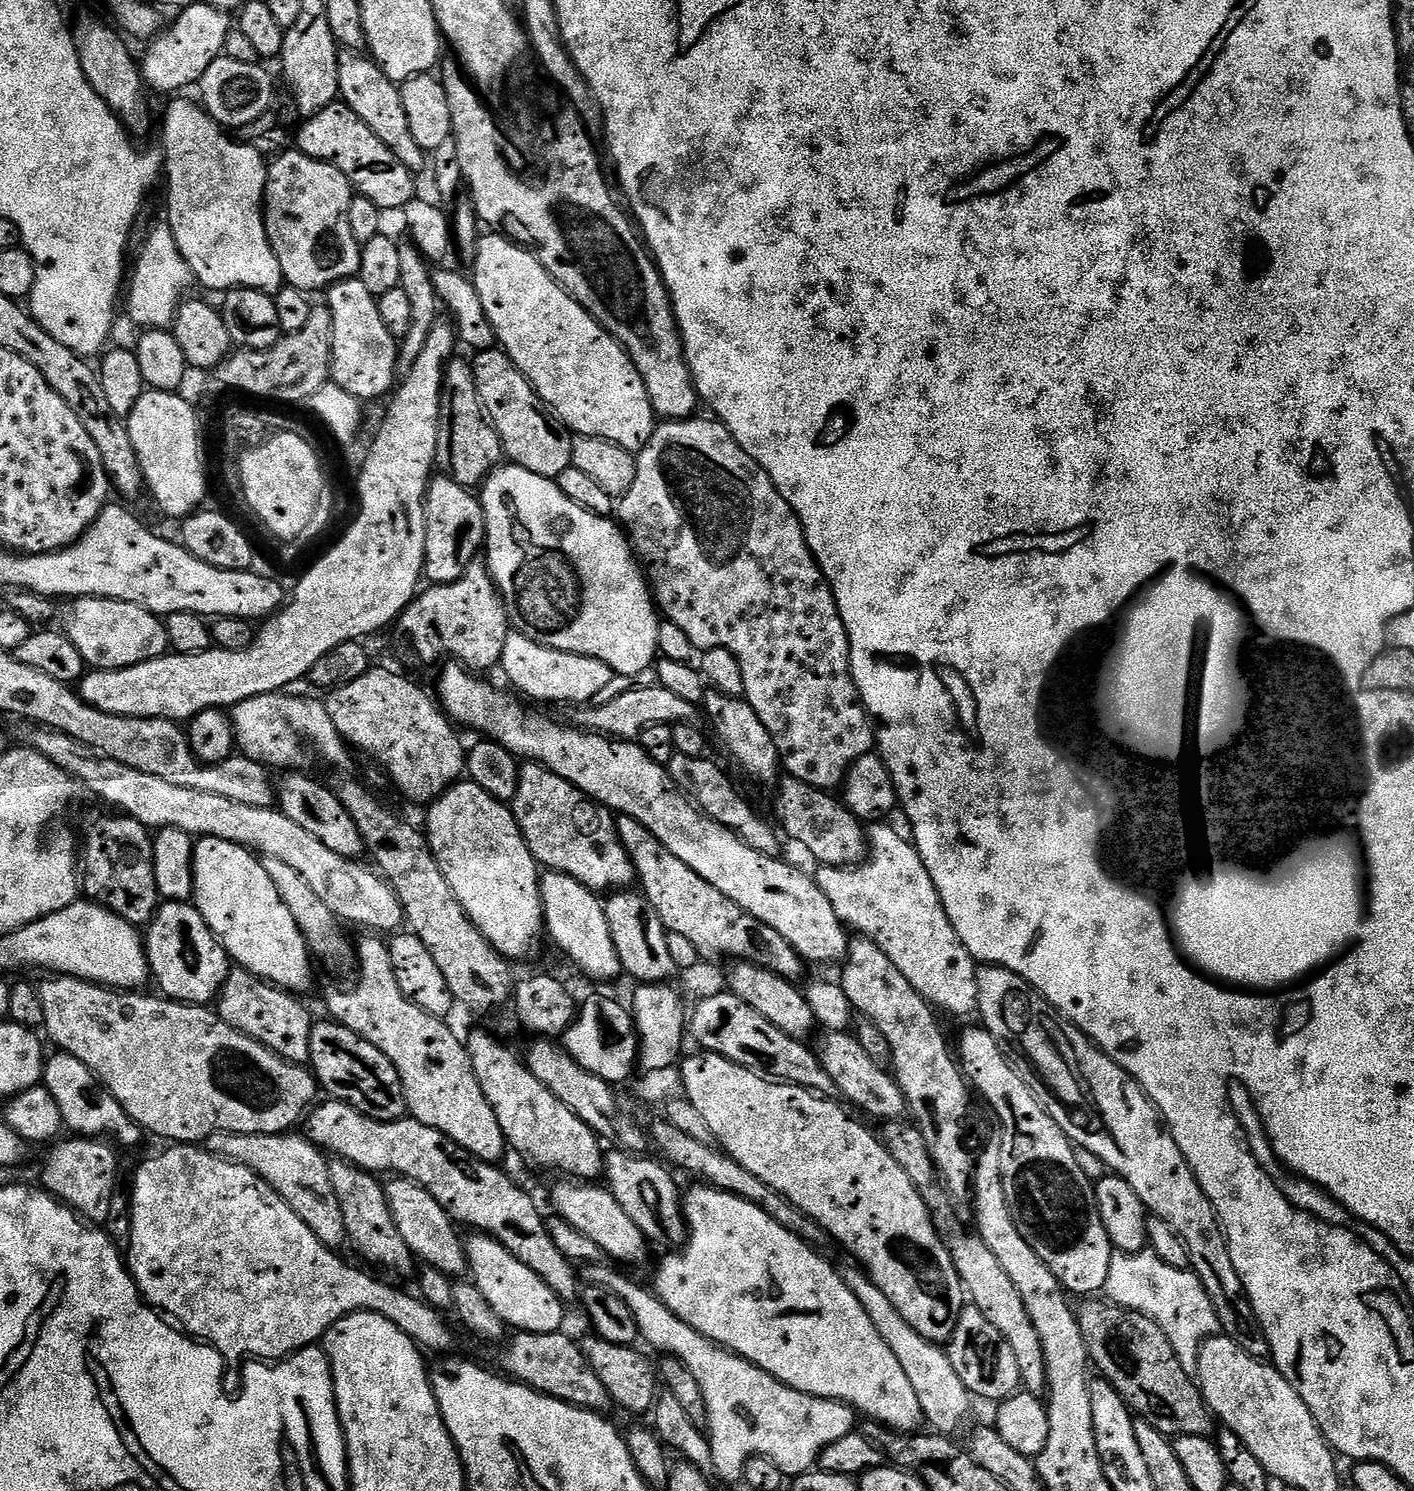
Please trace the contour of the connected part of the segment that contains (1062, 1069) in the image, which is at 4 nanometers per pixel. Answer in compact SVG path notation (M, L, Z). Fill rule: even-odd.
M984 966L979 969L976 973L976 981L978 982L978 1016L981 1016L982 1026L988 1031L988 1033L995 1038L998 1042L998 1046L1003 1052L1008 1056L1008 1060L1012 1063L1013 1068L1019 1070L1021 1078L1027 1082L1030 1086L1030 1090L1036 1093L1038 1102L1046 1111L1050 1114L1050 1118L1054 1118L1054 1122L1058 1122L1060 1129L1068 1135L1069 1140L1072 1141L1073 1145L1077 1149L1089 1152L1092 1156L1097 1156L1102 1163L1105 1164L1107 1171L1109 1173L1121 1176L1126 1183L1134 1190L1134 1194L1138 1194L1138 1198L1142 1198L1145 1209L1151 1215L1162 1218L1166 1221L1172 1229L1179 1234L1181 1242L1186 1246L1188 1251L1188 1263L1190 1265L1191 1271L1195 1272L1197 1278L1202 1282L1202 1286L1206 1290L1206 1294L1210 1298L1210 1302L1214 1306L1214 1310L1218 1314L1220 1319L1220 1327L1222 1329L1223 1335L1230 1337L1230 1339L1236 1343L1239 1348L1246 1350L1246 1354L1255 1356L1257 1358L1264 1358L1269 1355L1269 1350L1267 1344L1264 1343L1263 1339L1258 1335L1258 1325L1255 1316L1252 1314L1252 1303L1245 1298L1244 1287L1242 1282L1238 1278L1238 1270L1234 1270L1234 1262L1230 1262L1230 1250L1228 1249L1228 1240L1224 1236L1224 1230L1220 1226L1220 1219L1216 1216L1216 1211L1211 1202L1206 1198L1206 1194L1202 1190L1202 1186L1196 1180L1195 1174L1190 1170L1190 1166L1186 1162L1186 1158L1182 1154L1182 1150L1178 1150L1178 1146L1174 1142L1172 1133L1167 1131L1165 1125L1162 1123L1162 1117L1156 1110L1155 1104L1149 1100L1148 1095L1146 1095L1140 1088L1140 1083L1137 1080L1133 1080L1132 1075L1126 1070L1122 1070L1116 1063L1111 1060L1109 1056L1100 1048L1097 1048L1083 1032L1080 1032L1071 1024L1070 1021L1065 1020L1035 988L1030 988L1028 983L1022 979L1018 974L1014 974L1010 970L999 966ZM1040 1076L1044 1079L1044 1084L1052 1092L1043 1092L1040 1089Z

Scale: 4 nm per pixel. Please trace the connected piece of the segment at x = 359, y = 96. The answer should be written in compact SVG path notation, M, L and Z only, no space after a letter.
M344 50L340 53L338 62L338 86L340 87L339 99L348 105L366 126L414 174L419 173L419 168L423 166L426 153L418 142L414 142L414 134L410 134L410 122L406 119L406 106L402 106L400 89L397 81L391 80L376 61L369 58L360 50Z

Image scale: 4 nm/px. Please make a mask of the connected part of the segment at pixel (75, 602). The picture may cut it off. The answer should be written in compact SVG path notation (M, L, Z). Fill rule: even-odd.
M82 596L72 598L63 605L62 620L64 625L62 631L64 635L78 646L78 654L82 654L85 665L92 670L107 670L109 668L129 668L138 666L147 660L153 660L165 655L169 651L168 631L164 628L164 620L155 616L150 610L142 606L134 606L130 602L121 600L103 600L101 596Z

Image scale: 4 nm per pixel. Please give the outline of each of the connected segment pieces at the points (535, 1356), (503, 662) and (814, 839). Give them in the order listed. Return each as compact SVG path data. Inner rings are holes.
M564 1330L550 1334L517 1331L513 1335L516 1337L512 1341L509 1339L503 1345L505 1348L496 1356L500 1363L499 1371L505 1377L541 1392L544 1396L553 1396L575 1408L585 1408L587 1412L607 1413L607 1408L611 1409L613 1402L606 1386L602 1386L598 1374L594 1374L594 1366L590 1366L584 1357L581 1345L577 1341L575 1344L566 1333Z
M515 630L509 631L506 646L502 646L499 667L504 668L509 682L517 688L515 691L521 697L529 696L529 698L524 697L529 701L545 700L548 704L587 705L603 697L605 695L603 692L611 686L612 680L614 681L612 668L603 664L602 661L589 656L579 656L547 648Z
M785 775L776 792L776 816L783 835L797 840L821 865L830 868L855 866L870 852L870 836L865 825L835 795ZM784 779L784 781L782 781ZM865 828L865 832L864 832Z

